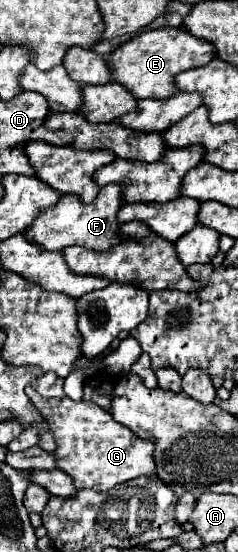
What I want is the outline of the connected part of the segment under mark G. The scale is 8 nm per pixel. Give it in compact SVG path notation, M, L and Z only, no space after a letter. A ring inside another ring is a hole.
M27 387L27 397L39 409L39 413L43 415L53 433L53 439L57 443L55 449L57 469L61 469L73 479L75 489L85 487L85 489L107 491L117 483L125 483L141 475L155 475L153 443L137 439L133 431L129 431L121 423L115 423L113 417L99 405L87 401L75 403L69 397L41 399L41 395L37 395L31 387Z

